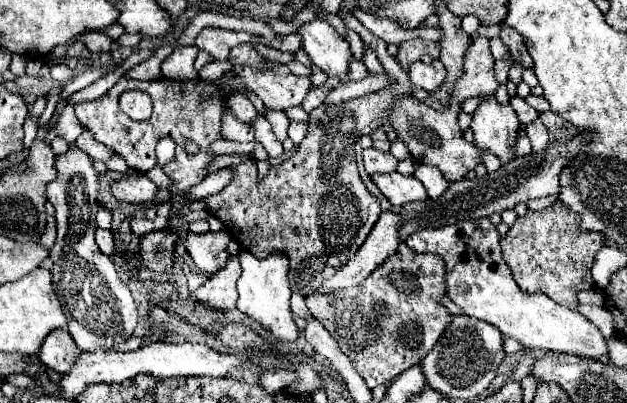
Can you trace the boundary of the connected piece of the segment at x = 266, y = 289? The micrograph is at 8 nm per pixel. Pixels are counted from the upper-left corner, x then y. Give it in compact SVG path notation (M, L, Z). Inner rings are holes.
M241 252L241 278L237 282L237 292L239 292L239 300L237 300L237 308L241 312L245 312L247 316L255 318L263 328L267 328L273 336L277 336L279 340L295 340L299 330L293 322L293 312L289 308L289 298L291 298L291 288L289 288L289 258L283 252L275 252L269 254L267 258L253 258L249 252Z

